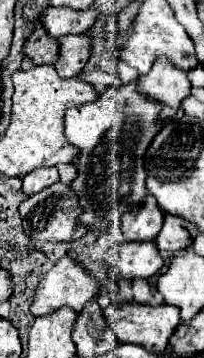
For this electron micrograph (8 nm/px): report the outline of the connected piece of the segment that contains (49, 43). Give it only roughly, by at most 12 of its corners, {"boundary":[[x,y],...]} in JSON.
{"boundary":[[34,29],[24,53],[36,65],[58,61],[58,39]]}

